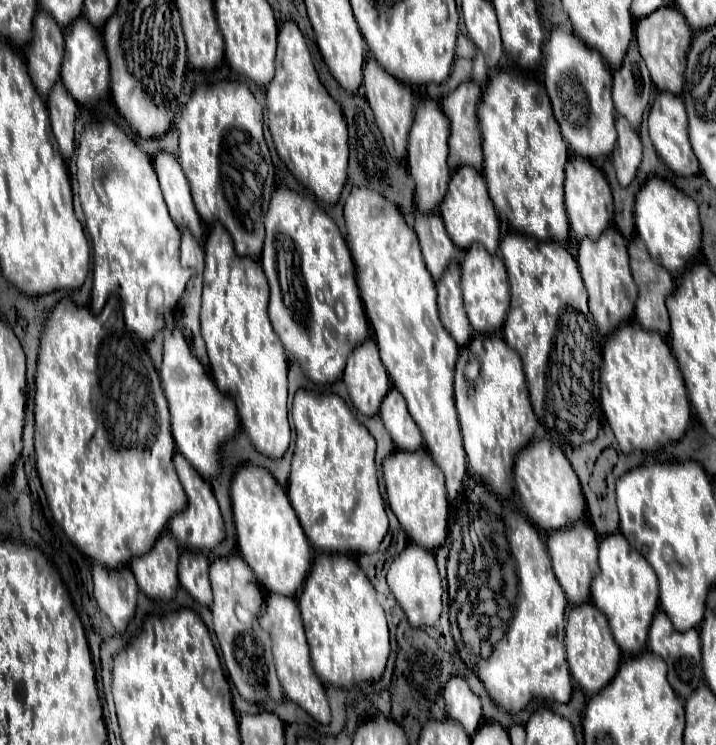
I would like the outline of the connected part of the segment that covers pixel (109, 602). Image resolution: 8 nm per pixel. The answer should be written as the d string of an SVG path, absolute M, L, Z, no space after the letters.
M93 565L95 601L109 617L117 633L123 633L135 615L137 607L137 581L125 571L107 571L103 565Z

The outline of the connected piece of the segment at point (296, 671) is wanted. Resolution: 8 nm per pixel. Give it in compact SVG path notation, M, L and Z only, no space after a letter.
M275 593L267 595L267 609L265 615L261 617L261 627L271 633L273 641L273 657L275 657L275 667L279 681L285 689L285 695L289 701L297 703L301 709L305 709L317 723L329 725L331 715L329 715L329 703L325 695L323 683L317 679L313 667L311 667L311 657L309 657L309 645L305 639L305 629L301 623L301 613L293 597L281 597Z

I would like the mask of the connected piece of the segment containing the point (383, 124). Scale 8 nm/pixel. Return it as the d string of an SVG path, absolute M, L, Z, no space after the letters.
M369 59L365 69L363 69L363 87L365 87L367 103L373 109L375 123L377 123L377 127L385 139L389 155L395 161L403 161L409 127L413 123L413 117L415 117L415 105L413 105L411 89L407 85L401 85L401 81L397 81L395 77L389 77L389 73L385 73L385 69L381 69L381 65L377 65L377 61L373 61L373 59Z

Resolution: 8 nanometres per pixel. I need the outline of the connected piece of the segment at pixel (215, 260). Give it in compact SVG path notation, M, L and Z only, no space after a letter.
M215 223L205 241L201 303L201 335L211 361L213 381L221 393L235 401L251 445L265 457L281 459L291 441L287 419L289 355L271 327L267 303L269 285L261 265L255 259L237 257L229 233L221 223Z

